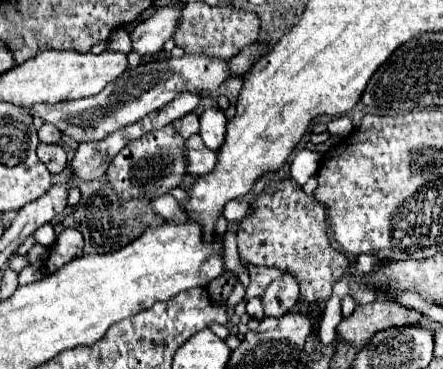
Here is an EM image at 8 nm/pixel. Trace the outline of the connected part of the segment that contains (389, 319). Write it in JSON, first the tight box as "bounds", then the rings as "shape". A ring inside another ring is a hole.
{"bounds":[336,301,422,347],"shape":[[[374,301],[366,305],[356,305],[354,313],[340,321],[336,329],[336,339],[350,343],[354,347],[364,347],[378,331],[414,325],[420,321],[420,317],[422,313],[392,301]]]}

